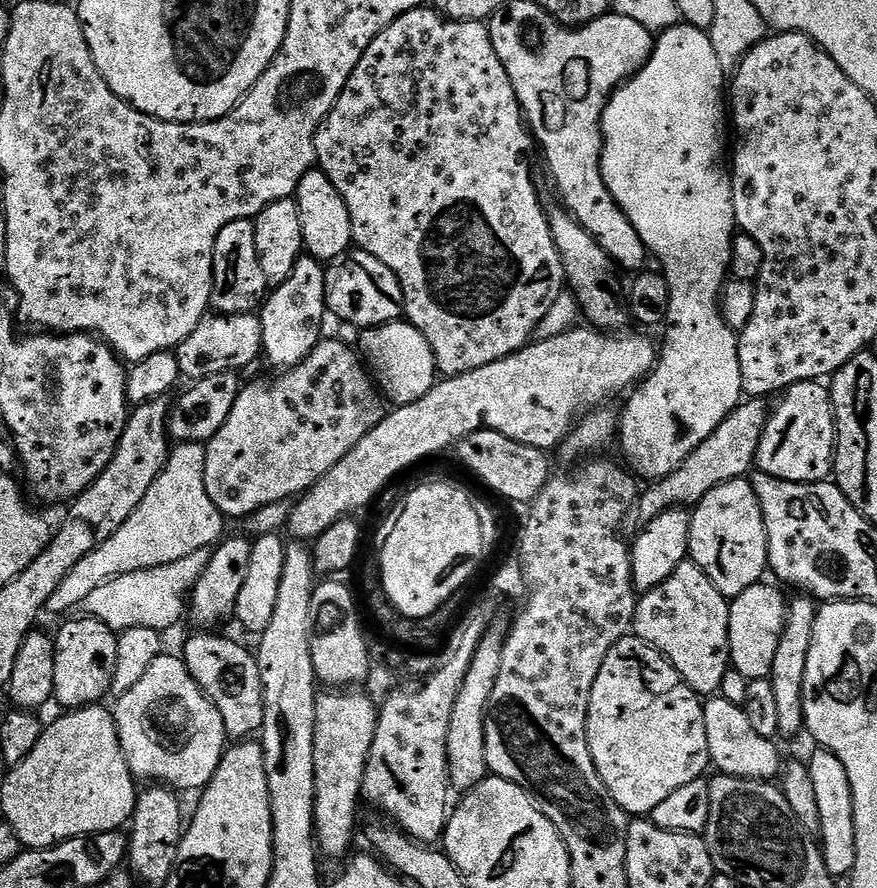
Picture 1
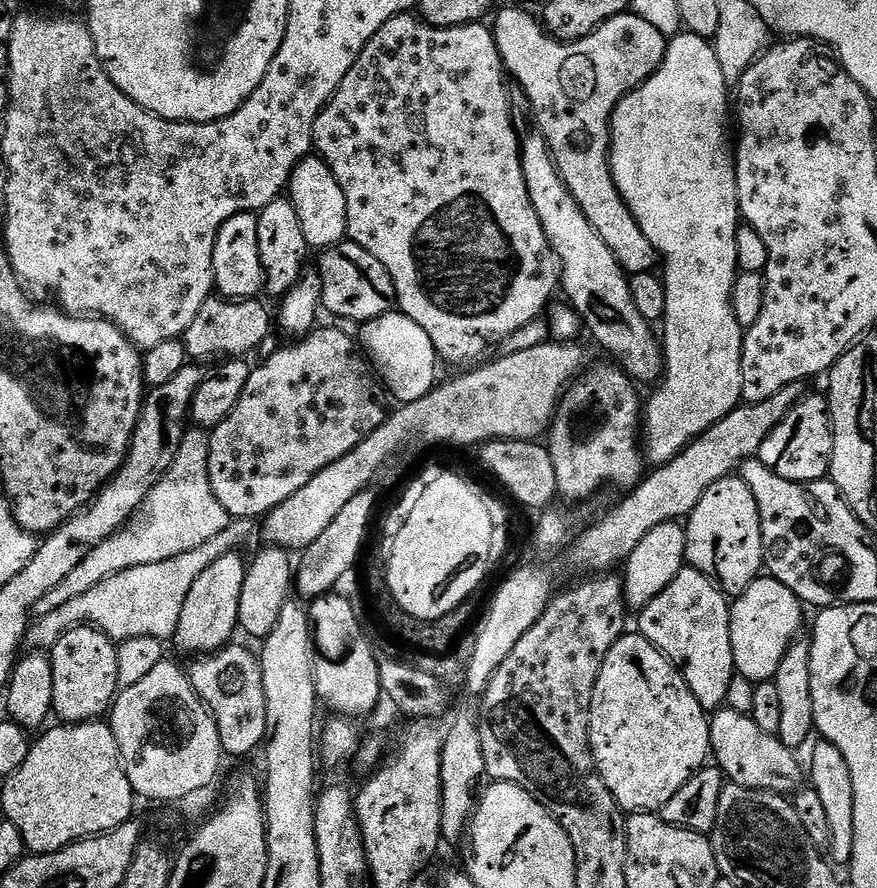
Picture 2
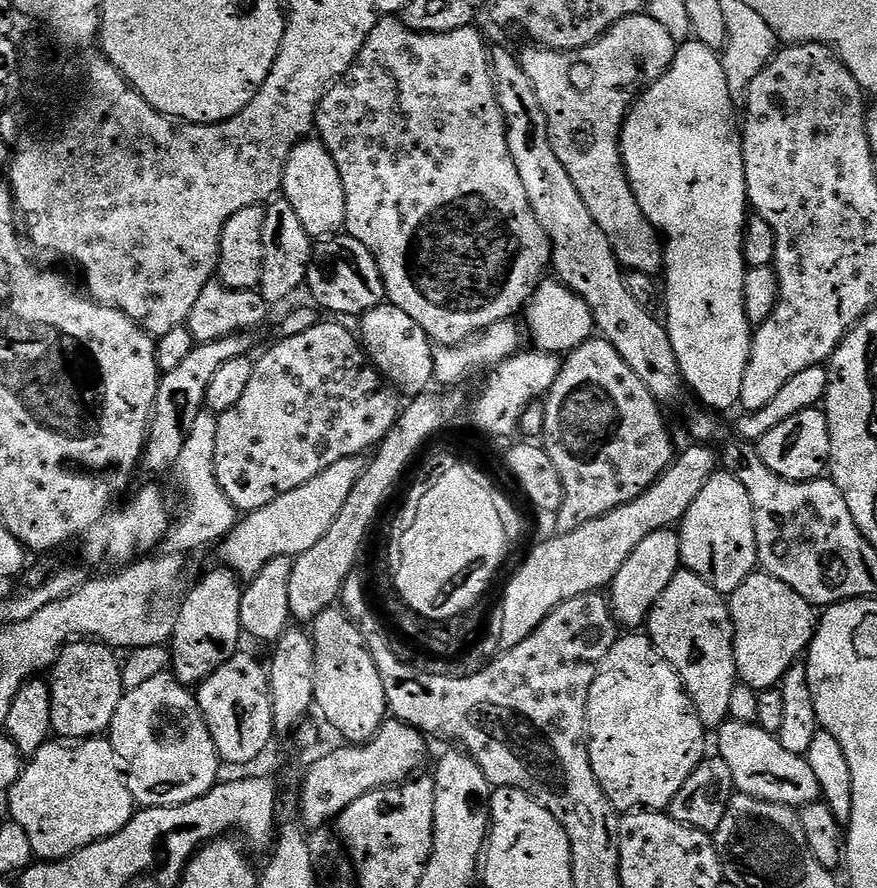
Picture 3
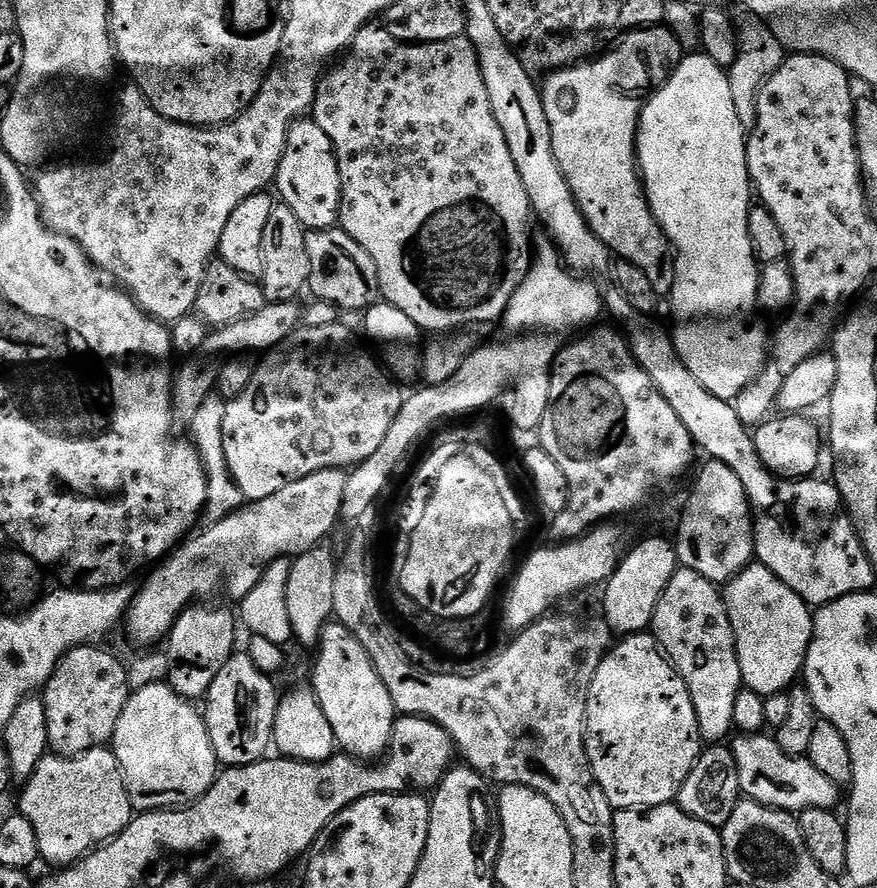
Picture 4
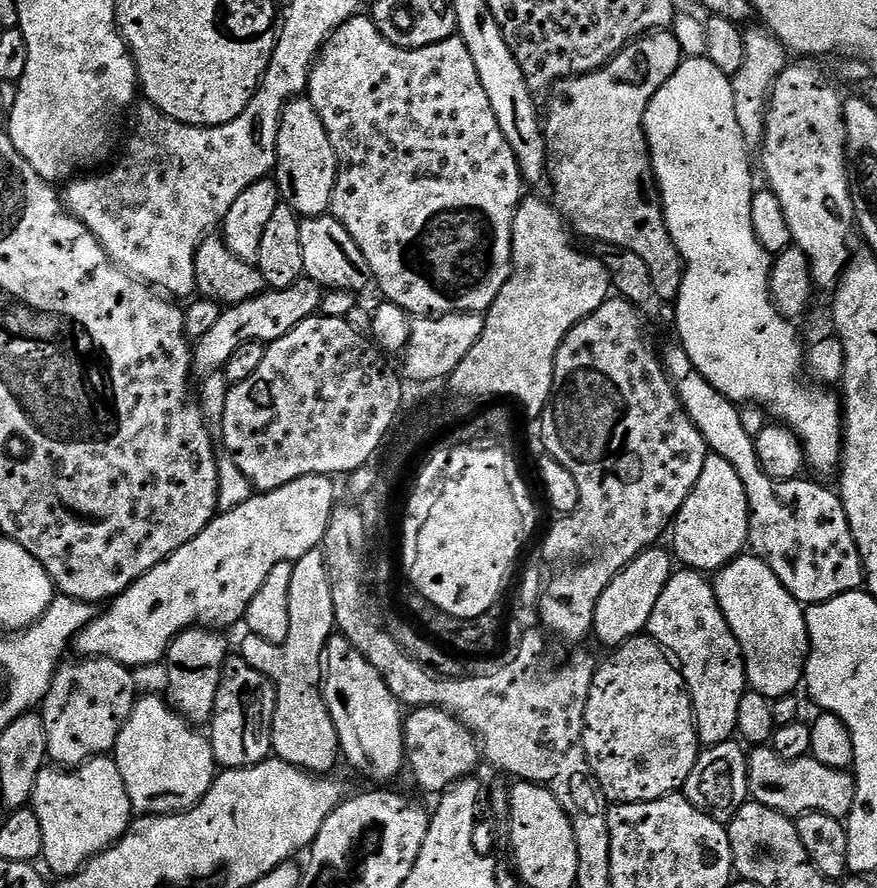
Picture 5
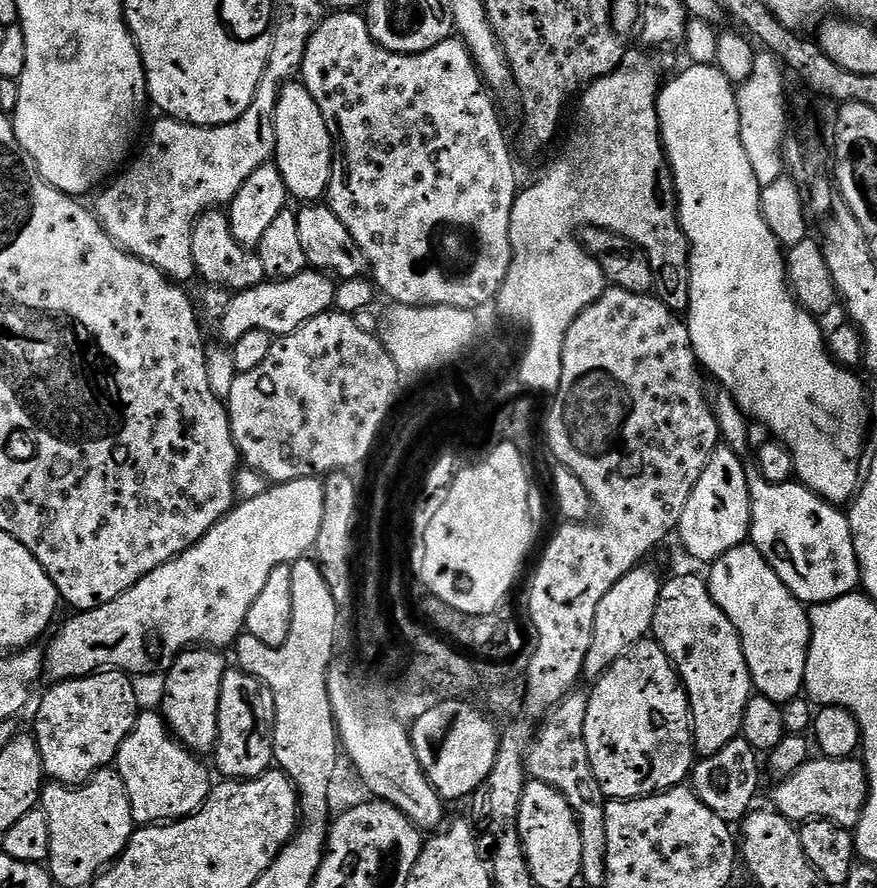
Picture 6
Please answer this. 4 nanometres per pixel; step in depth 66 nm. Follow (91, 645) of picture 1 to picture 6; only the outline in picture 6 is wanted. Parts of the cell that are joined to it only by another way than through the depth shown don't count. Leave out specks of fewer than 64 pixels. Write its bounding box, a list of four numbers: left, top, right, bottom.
[34,670,141,786]

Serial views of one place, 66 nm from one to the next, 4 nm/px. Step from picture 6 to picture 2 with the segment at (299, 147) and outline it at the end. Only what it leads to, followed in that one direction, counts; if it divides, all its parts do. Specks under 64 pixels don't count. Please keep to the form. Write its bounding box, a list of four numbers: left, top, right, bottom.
[286,154,348,250]

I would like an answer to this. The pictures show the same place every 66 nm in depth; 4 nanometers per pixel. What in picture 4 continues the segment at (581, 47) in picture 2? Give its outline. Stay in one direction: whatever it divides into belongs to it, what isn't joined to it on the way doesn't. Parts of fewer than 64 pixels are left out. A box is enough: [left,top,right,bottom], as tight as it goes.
[542,26,682,298]

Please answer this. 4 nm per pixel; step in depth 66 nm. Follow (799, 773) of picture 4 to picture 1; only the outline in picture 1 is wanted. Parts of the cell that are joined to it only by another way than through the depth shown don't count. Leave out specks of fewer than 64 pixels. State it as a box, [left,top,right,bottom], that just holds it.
[703,694,782,782]

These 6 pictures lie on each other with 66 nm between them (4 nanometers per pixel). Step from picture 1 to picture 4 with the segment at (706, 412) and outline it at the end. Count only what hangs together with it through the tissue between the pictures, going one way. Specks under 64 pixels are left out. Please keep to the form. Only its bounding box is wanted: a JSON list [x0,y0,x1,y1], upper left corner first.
[636,54,770,402]

